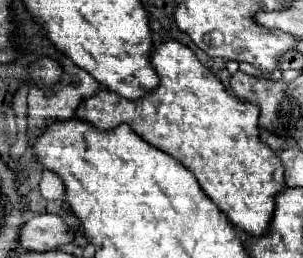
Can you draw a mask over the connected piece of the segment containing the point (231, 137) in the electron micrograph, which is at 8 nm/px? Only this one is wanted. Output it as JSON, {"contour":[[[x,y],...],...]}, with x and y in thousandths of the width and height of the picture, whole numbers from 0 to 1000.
{"contour":[[[584,151],[512,174],[498,236],[525,291],[525,329],[485,353],[479,376],[426,391],[360,345],[327,345],[307,376],[267,391],[248,446],[314,492],[419,477],[465,539],[630,655],[677,756],[769,872],[828,911],[881,903],[901,764],[941,733],[941,709],[921,609],[855,547],[848,407],[756,376],[736,322]]]}

